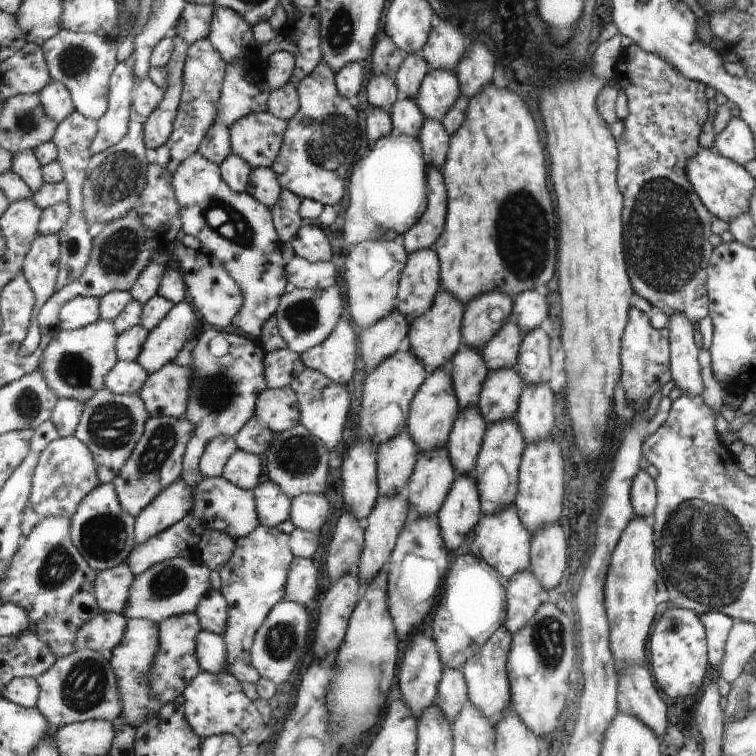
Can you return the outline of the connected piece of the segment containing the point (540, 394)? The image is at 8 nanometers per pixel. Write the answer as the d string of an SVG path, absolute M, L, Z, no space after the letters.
M548 383L530 384L523 389L516 420L526 444L550 437L554 404L556 396Z

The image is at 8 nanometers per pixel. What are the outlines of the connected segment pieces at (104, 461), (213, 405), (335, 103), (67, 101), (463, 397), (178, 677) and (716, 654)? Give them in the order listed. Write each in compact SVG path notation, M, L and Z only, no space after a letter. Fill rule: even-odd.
M108 388L97 393L85 406L85 414L76 436L86 443L95 455L101 484L115 483L143 441L147 423L152 418L151 412L148 411L141 395L118 395Z
M206 327L198 337L192 363L195 371L190 406L184 416L195 424L195 438L187 449L183 480L198 487L205 480L201 463L206 450L218 438L232 439L255 416L260 394L267 389L266 352L258 341L216 327Z
M322 61L310 76L299 80L299 113L287 122L282 152L271 170L278 176L282 187L287 187L300 199L313 199L322 205L339 207L346 194L348 174L357 164L356 152L362 146L362 136L358 124L342 116L358 112L339 92L335 78L336 73ZM310 114L316 114L317 118Z
M53 81L40 94L40 97L48 115L56 122L65 122L77 111L72 92L70 92L68 86L65 86L64 82Z
M464 345L458 351L455 362L450 368L450 374L460 408L466 409L479 405L480 394L488 372L489 369L480 350Z
M198 613L182 614L168 618L160 624L160 654L152 670L152 696L162 700L164 704L175 706L180 696L185 696L188 686L204 672L199 659L199 634L203 632L202 622Z
M707 612L701 614L703 625L707 627L708 654L714 668L721 669L726 656L726 642L734 628L734 621L721 612Z

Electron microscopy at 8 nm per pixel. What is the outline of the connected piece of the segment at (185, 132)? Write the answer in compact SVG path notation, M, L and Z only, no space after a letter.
M208 39L200 40L191 46L187 70L185 71L185 90L181 103L181 110L175 123L175 132L172 139L157 150L156 163L168 168L175 176L181 165L201 150L206 136L217 124L217 115L223 85L228 73L227 61Z

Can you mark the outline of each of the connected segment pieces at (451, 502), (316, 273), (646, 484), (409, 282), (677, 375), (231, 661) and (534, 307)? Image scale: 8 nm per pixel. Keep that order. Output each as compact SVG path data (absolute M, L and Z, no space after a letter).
M456 473L447 500L436 515L446 547L456 552L476 522L484 516L480 490L474 482L474 476Z
M295 255L287 265L288 282L300 289L327 290L336 282L332 261L309 262Z
M640 470L631 487L631 502L634 510L634 515L644 518L648 522L653 521L655 507L657 504L657 489L655 479L645 472Z
M434 248L421 249L408 254L406 269L399 279L398 308L401 314L407 316L408 320L419 318L434 303L441 287L440 262Z
M684 314L669 317L667 330L671 332L671 370L676 382L674 395L696 395L702 392L702 376L698 362L698 346L692 322Z
M259 525L248 536L235 540L236 549L230 561L221 570L222 592L228 599L230 616L224 637L228 645L228 674L235 675L239 682L256 684L259 671L252 663L251 646L255 634L270 616L271 610L283 600L288 573L294 561L290 536L276 527Z
M530 290L521 293L514 299L514 313L510 320L518 324L520 331L524 334L530 333L540 326L542 318L548 312L548 306L544 302L544 296L541 292Z

